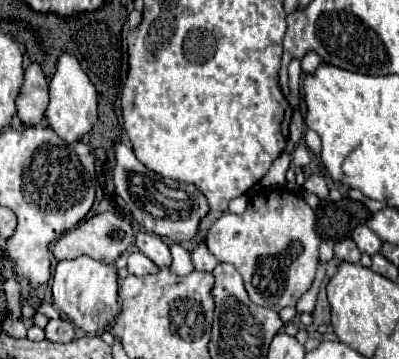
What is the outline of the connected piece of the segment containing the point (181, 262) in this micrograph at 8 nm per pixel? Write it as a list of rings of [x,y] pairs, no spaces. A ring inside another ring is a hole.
[[[179,243],[171,245],[171,255],[173,255],[173,263],[171,263],[169,269],[171,269],[175,275],[189,275],[189,273],[193,271],[191,255],[189,255],[189,251],[187,251],[183,245],[179,245]]]

